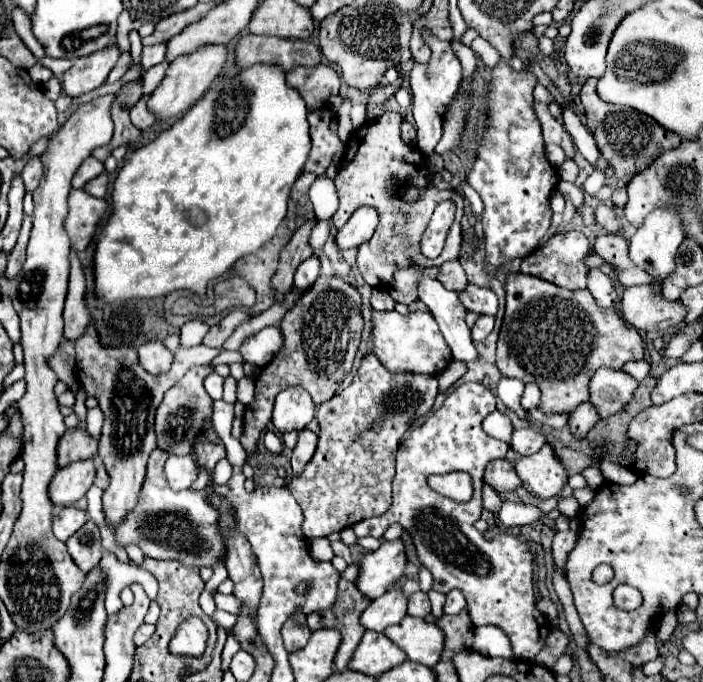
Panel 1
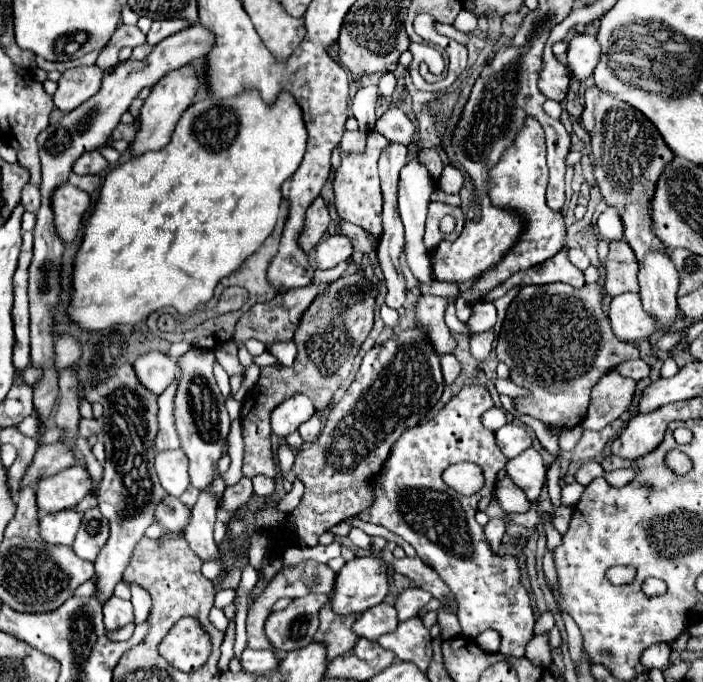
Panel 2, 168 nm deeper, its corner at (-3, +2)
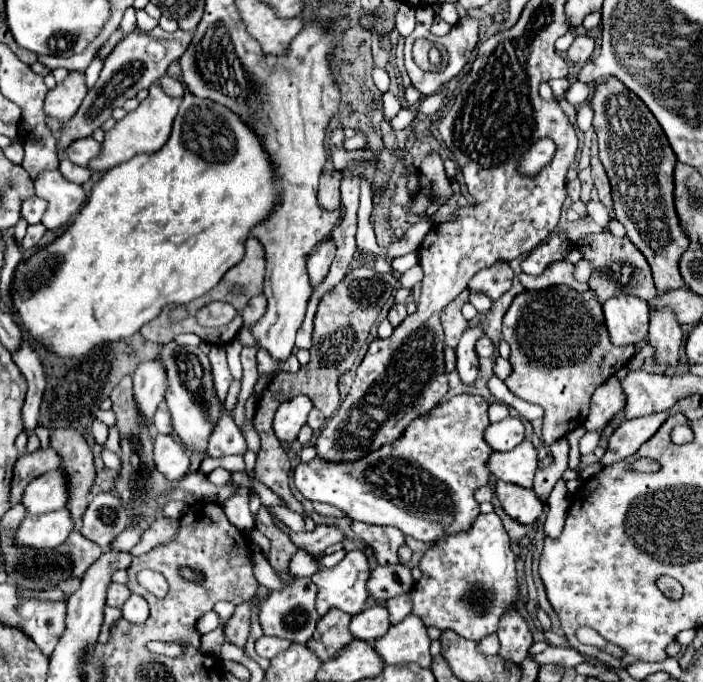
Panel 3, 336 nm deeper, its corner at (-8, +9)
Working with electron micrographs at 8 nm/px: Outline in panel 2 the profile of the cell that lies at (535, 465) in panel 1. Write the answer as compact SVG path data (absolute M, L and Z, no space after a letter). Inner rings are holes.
M527 448L519 456L507 460L505 474L525 492L529 502L535 502L545 484L547 468L541 460L541 454L535 448Z

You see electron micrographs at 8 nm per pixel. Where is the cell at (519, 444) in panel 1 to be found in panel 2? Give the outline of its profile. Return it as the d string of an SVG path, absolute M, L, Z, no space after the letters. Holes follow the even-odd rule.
M505 424L503 428L499 428L495 432L495 442L497 448L507 456L519 456L523 450L527 450L531 446L531 434L527 432L525 426L519 424Z

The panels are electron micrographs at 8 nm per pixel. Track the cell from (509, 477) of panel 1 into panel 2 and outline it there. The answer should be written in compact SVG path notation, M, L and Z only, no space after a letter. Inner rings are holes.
M503 476L497 486L495 486L495 496L499 506L507 512L507 514L525 514L531 506L531 502L527 502L527 496L523 494L523 490L519 490L511 478Z

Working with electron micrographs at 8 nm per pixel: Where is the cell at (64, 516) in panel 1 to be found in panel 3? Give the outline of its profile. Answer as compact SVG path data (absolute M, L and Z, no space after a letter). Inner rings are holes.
M68 509L44 513L44 515L26 515L20 529L16 531L16 543L26 547L58 547L68 535L76 529L76 523Z

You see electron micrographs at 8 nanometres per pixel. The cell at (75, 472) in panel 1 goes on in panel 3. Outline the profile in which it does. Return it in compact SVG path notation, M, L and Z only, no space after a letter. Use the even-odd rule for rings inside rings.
M56 469L36 477L26 487L22 503L32 515L64 509L68 505L68 485L66 485L64 471Z

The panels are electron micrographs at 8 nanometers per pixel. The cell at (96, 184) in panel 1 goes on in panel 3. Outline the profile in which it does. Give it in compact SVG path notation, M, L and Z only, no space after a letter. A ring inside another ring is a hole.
M64 157L64 159L60 161L60 169L58 169L58 171L60 171L68 181L78 183L78 185L84 185L84 183L92 177L92 171L90 171L90 169L74 165L68 157Z

